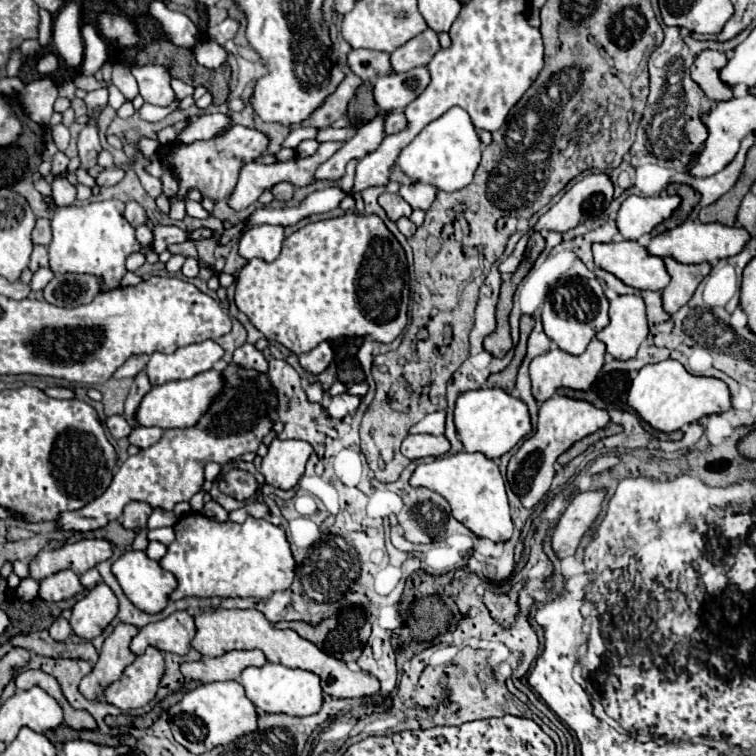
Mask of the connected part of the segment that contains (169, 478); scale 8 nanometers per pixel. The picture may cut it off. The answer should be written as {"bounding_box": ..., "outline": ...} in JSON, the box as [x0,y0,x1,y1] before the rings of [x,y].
{"bounding_box":[59,364,277,532],"outline":[[[227,364],[223,374],[223,390],[211,402],[203,418],[193,428],[183,430],[165,430],[163,438],[149,448],[139,450],[139,454],[129,456],[117,474],[113,476],[111,486],[87,506],[61,514],[59,524],[65,530],[89,532],[107,526],[107,522],[117,520],[123,514],[127,502],[139,500],[147,502],[153,508],[161,506],[173,510],[179,502],[189,502],[193,494],[203,490],[205,482],[205,464],[207,462],[233,462],[247,452],[257,452],[267,432],[273,428],[277,412],[277,392],[271,386],[267,374],[261,374],[253,368],[243,368],[237,364]]]}

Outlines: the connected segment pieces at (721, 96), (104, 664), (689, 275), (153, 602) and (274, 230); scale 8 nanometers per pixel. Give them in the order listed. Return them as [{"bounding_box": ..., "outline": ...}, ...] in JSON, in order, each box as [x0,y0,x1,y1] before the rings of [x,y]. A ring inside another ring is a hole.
[{"bounding_box":[691,50,733,100],"outline":[[[703,50],[691,66],[691,78],[703,88],[705,96],[711,100],[731,100],[733,98],[731,86],[727,86],[719,78],[719,70],[725,64],[727,64],[727,58],[723,52]]]},{"bounding_box":[79,624,139,698],"outline":[[[117,624],[115,630],[105,638],[97,664],[79,684],[79,692],[85,698],[101,698],[105,688],[121,678],[125,666],[135,660],[135,654],[129,650],[129,642],[137,632],[139,628],[133,624]]]},{"bounding_box":[663,258,711,314],"outline":[[[665,258],[663,262],[671,276],[671,282],[663,290],[663,310],[667,314],[675,314],[681,306],[685,306],[691,300],[699,282],[709,274],[711,264],[681,264],[673,258]]]},{"bounding_box":[111,550,177,614],"outline":[[[127,550],[121,554],[121,558],[117,558],[111,566],[117,582],[121,584],[125,596],[143,612],[147,614],[157,614],[161,612],[165,606],[167,606],[167,600],[169,600],[169,594],[175,590],[177,586],[177,580],[171,572],[163,570],[159,566],[159,562],[151,560],[143,550]]]},{"bounding_box":[239,226,283,262],"outline":[[[255,226],[249,232],[245,232],[239,238],[239,256],[243,256],[245,260],[265,260],[265,262],[273,262],[279,252],[281,252],[281,244],[283,244],[283,226]]]}]

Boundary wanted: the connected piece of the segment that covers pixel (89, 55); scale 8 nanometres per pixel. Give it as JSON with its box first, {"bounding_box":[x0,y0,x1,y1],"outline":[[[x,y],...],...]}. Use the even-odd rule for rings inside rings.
{"bounding_box":[81,24,107,76],"outline":[[[85,24],[81,28],[81,34],[83,34],[83,42],[85,42],[85,58],[83,58],[81,70],[83,70],[83,74],[93,76],[107,60],[107,44],[93,24]]]}

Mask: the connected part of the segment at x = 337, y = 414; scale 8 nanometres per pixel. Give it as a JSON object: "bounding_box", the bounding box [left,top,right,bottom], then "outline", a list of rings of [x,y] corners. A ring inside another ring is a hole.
{"bounding_box":[325,394,361,420],"outline":[[[349,394],[331,396],[331,402],[329,402],[329,406],[325,408],[325,412],[327,412],[331,418],[341,420],[343,416],[353,414],[359,404],[361,404],[361,398],[359,398],[359,396],[349,396]]]}

